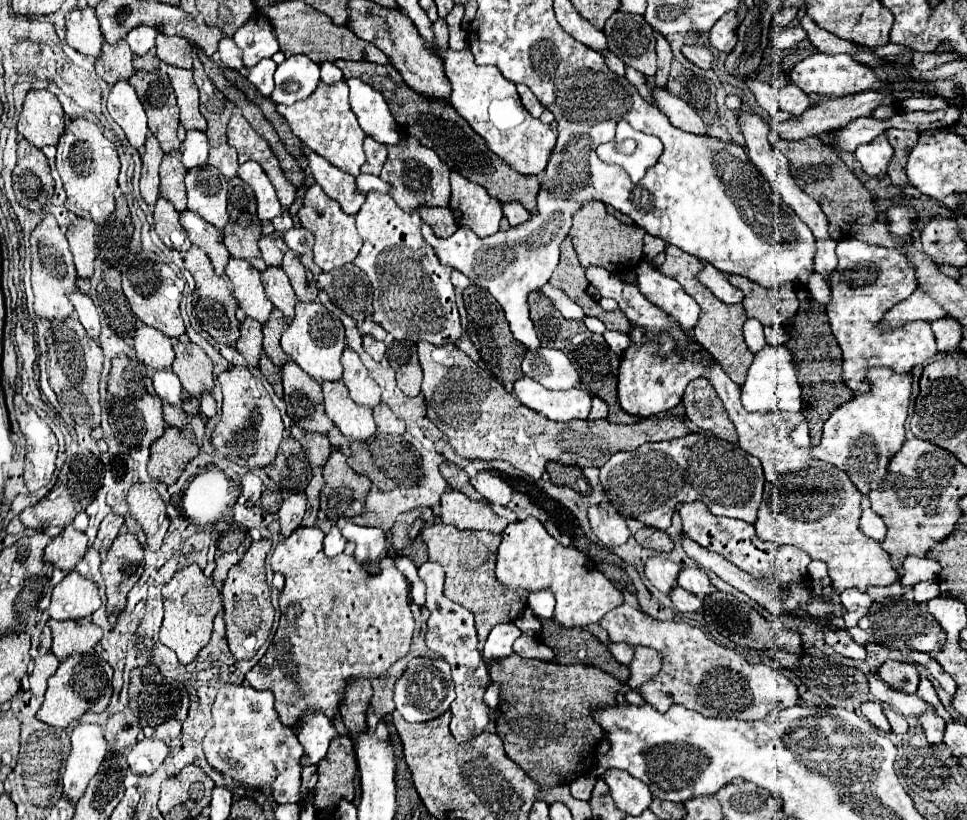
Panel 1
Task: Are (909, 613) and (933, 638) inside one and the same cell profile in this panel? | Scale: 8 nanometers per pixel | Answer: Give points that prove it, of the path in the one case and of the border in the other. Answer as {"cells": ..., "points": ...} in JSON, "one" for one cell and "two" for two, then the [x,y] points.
{"cells":"one","points":[[932,634]]}

